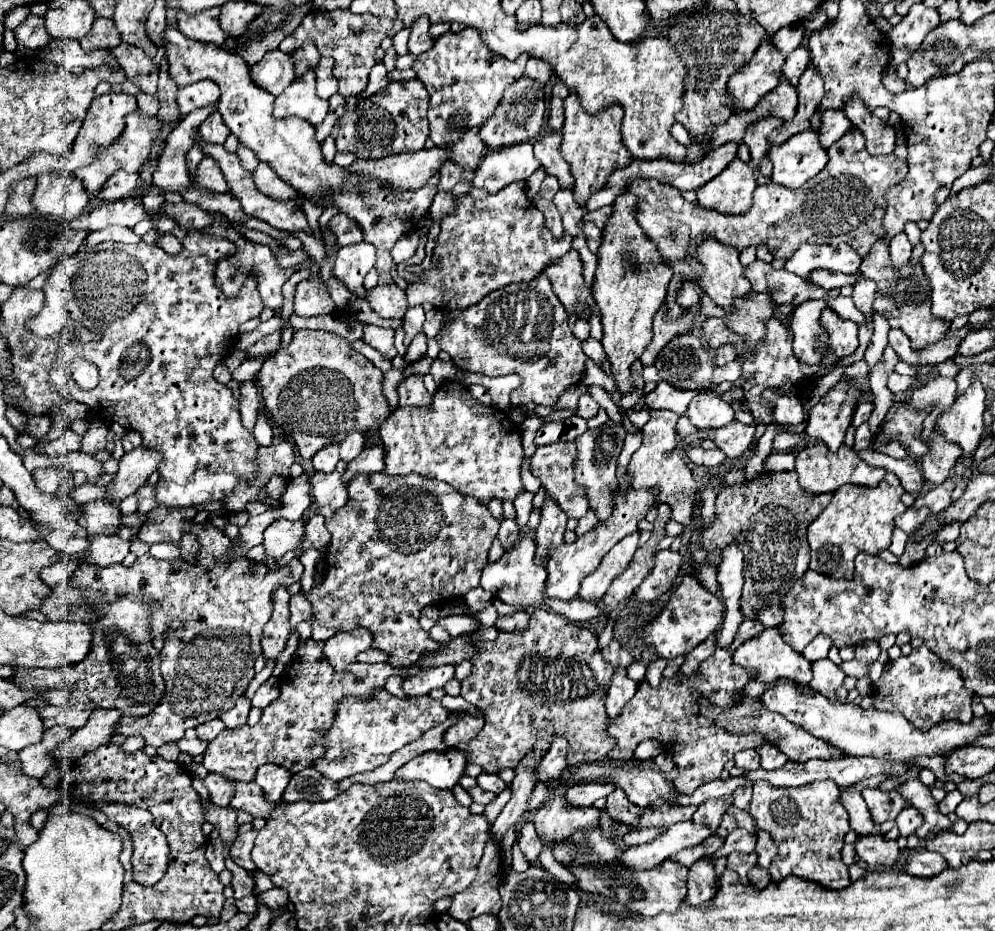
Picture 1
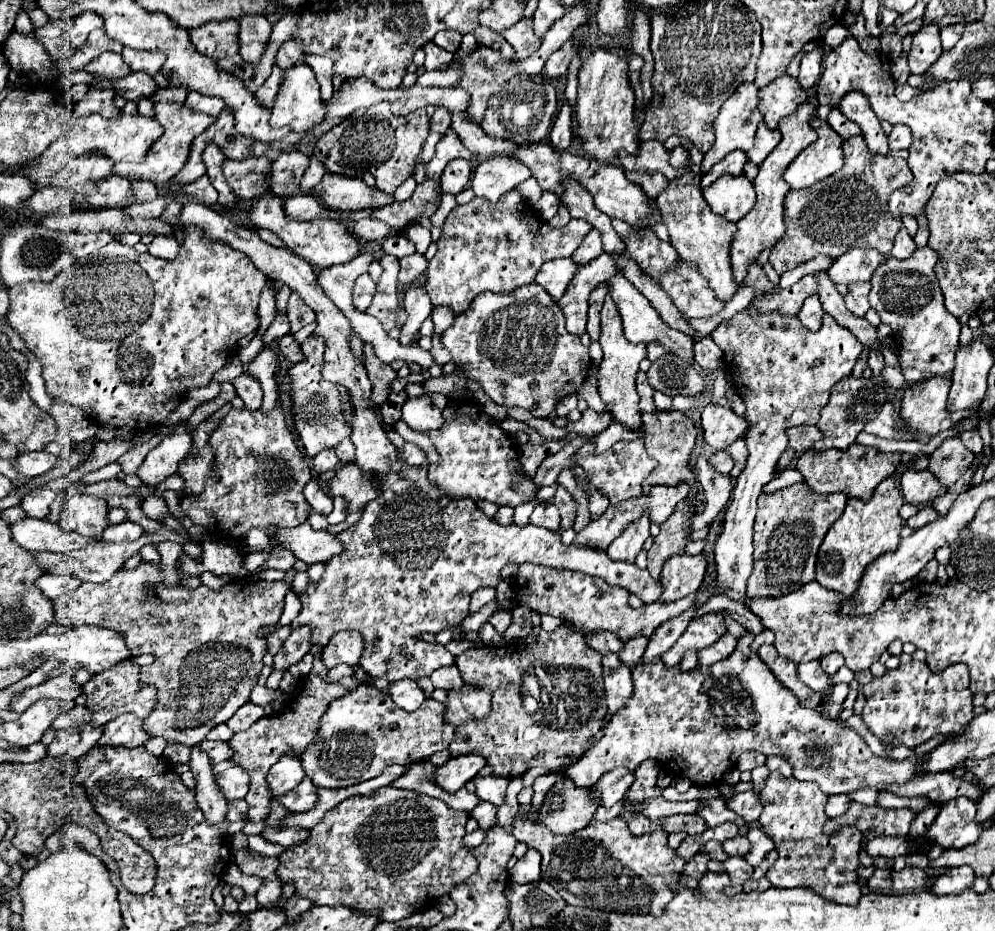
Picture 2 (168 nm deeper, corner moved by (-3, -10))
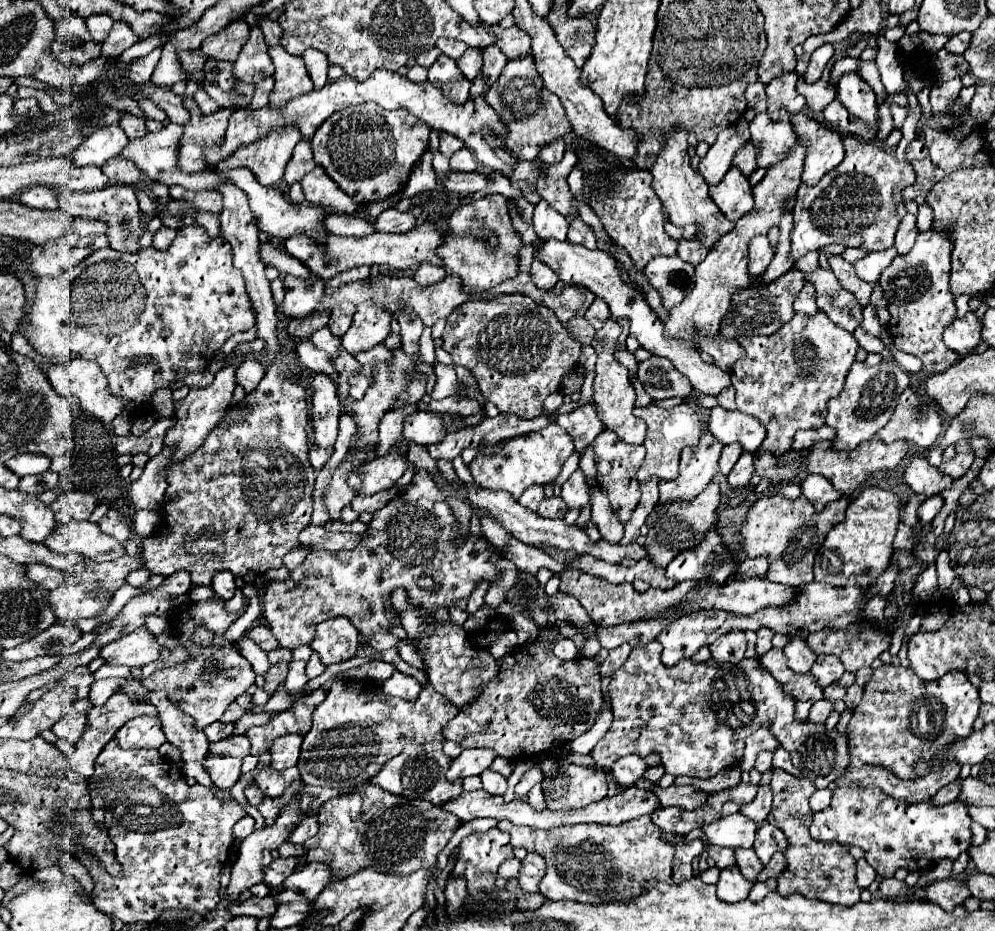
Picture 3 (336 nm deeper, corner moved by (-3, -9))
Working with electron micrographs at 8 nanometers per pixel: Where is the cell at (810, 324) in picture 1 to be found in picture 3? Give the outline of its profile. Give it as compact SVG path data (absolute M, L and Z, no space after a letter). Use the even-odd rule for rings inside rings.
M806 282L804 288L798 292L798 296L794 300L794 310L810 314L810 316L818 312L818 308L816 308L816 290L810 282Z

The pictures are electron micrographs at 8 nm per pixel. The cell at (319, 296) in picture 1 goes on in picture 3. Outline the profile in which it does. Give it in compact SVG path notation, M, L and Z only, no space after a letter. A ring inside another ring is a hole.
M288 274L284 278L284 284L286 284L284 288L286 296L282 302L284 314L290 318L298 318L298 320L308 318L324 294L324 282L322 280L310 282L310 280Z

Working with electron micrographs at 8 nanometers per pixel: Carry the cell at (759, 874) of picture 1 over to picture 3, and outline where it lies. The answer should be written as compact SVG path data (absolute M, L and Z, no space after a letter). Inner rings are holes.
M770 878L768 882L756 882L752 886L752 890L750 890L750 900L752 902L760 902L772 890L776 890L776 880L774 878Z

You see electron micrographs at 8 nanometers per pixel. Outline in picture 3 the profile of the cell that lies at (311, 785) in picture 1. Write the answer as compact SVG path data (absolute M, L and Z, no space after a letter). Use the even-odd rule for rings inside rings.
M266 766L266 768L254 772L256 786L266 796L272 796L272 798L276 798L278 794L282 794L294 780L300 780L300 774L298 774L296 766L292 766L290 770L282 770L282 772L274 770L272 766Z

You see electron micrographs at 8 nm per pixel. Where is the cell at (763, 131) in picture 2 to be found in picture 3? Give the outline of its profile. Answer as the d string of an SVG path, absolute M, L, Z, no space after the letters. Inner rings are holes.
M782 110L780 118L774 122L770 120L770 116L766 112L760 112L754 122L750 124L750 132L752 132L752 142L756 146L760 146L758 152L758 166L760 168L770 168L776 162L784 160L788 156L788 152L792 150L792 146L796 144L796 136L794 130L788 122L786 110Z

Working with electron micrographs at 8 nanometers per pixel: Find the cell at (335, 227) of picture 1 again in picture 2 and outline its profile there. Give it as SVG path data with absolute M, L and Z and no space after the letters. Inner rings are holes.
M360 219L352 227L352 235L356 239L362 239L362 243L380 241L380 239L386 239L386 235L390 235L390 227L376 219Z

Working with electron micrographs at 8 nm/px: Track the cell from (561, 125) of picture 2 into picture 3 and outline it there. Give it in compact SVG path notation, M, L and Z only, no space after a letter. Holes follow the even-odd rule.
M556 140L556 142L550 142L546 144L540 152L538 152L538 160L546 162L546 164L558 164L562 160L566 152L566 142L564 140Z

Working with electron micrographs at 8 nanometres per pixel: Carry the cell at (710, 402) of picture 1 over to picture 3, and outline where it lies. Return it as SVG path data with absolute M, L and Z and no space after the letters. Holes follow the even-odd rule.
M720 406L712 408L708 428L722 444L740 442L748 452L756 452L766 438L766 428L758 422L758 418L746 416L740 410L730 412Z

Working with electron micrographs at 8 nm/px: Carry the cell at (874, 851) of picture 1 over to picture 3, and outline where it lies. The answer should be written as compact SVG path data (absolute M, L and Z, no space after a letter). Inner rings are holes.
M956 876L926 886L926 896L930 902L942 906L944 910L954 910L956 906L964 904L964 900L970 896L970 890L964 884L964 880Z

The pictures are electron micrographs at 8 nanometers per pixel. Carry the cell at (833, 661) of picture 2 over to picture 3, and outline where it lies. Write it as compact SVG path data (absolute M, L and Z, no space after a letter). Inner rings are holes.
M818 656L810 672L812 672L814 678L818 680L818 686L826 688L826 686L834 684L836 680L840 680L840 676L844 674L844 666L842 666L842 662L840 662L838 658L834 658L834 656Z

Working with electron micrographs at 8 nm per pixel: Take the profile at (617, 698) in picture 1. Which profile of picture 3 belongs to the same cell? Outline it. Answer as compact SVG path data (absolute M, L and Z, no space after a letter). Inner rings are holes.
M622 644L622 646L610 650L608 652L608 658L600 666L600 676L612 676L614 670L618 670L626 662L626 658L630 656L630 650L632 650L630 644Z

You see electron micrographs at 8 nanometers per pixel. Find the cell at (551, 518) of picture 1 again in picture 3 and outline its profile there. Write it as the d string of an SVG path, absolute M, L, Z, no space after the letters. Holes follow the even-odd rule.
M576 470L564 484L562 484L562 500L568 504L568 508L582 508L588 500L588 484L582 470Z

